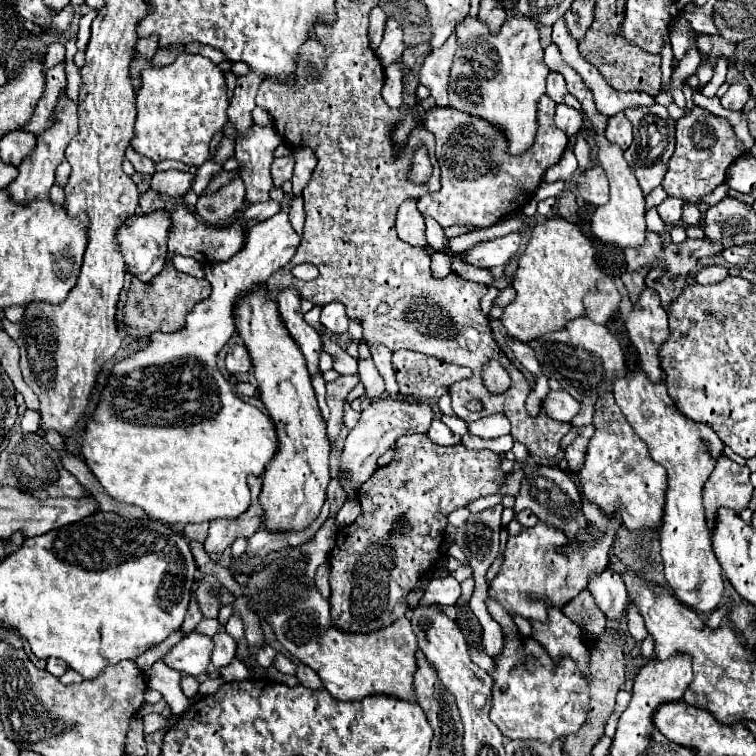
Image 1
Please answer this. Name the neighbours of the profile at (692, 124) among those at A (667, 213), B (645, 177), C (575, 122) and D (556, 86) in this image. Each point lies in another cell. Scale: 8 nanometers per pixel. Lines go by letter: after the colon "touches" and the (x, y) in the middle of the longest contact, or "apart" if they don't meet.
A: touches (676, 197)
B: touches (671, 154)
C: apart
D: apart

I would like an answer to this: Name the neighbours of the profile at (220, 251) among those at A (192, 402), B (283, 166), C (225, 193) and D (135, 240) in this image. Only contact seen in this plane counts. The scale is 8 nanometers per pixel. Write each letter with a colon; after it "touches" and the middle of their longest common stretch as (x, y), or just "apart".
A: touches (231, 256)
B: apart
C: touches (200, 219)
D: touches (168, 235)

